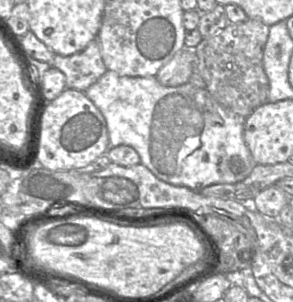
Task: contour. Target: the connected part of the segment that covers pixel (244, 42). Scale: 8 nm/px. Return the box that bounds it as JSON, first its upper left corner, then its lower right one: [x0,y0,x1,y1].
[195,18,270,118]

